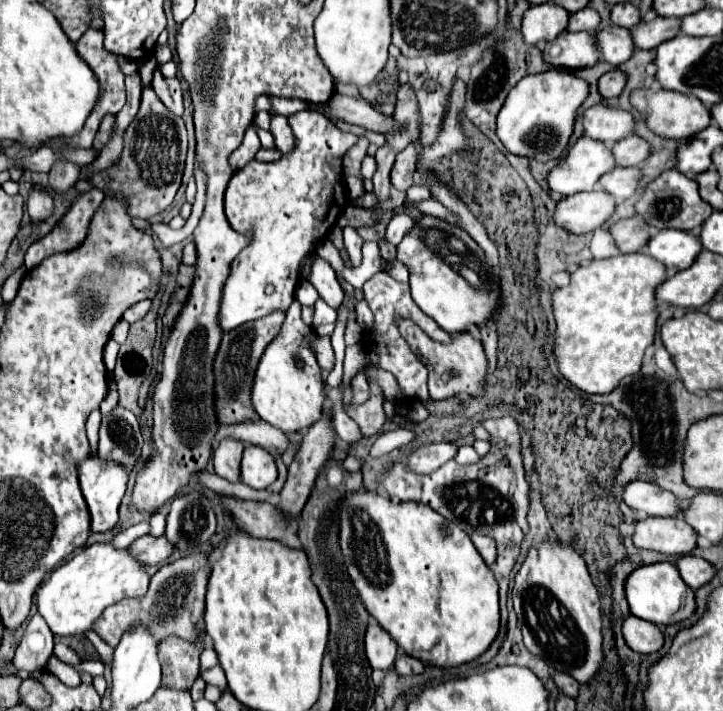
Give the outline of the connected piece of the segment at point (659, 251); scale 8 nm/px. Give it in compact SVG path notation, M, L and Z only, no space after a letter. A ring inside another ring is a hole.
M659 231L645 245L645 253L663 263L669 275L689 267L701 249L699 237L687 231Z

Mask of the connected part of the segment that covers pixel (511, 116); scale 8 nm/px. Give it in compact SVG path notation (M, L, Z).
M549 69L541 75L527 75L523 77L507 95L499 115L497 115L497 137L505 145L509 153L521 155L521 157L535 157L539 161L549 161L551 157L561 157L567 141L573 133L573 121L579 105L587 97L587 81L575 77L571 71L559 71L559 69Z

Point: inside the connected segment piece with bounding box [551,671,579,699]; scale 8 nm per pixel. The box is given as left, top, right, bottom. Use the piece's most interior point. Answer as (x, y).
(566, 683)

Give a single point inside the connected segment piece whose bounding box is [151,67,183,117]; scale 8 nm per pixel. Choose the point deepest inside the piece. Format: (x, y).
(168, 90)

